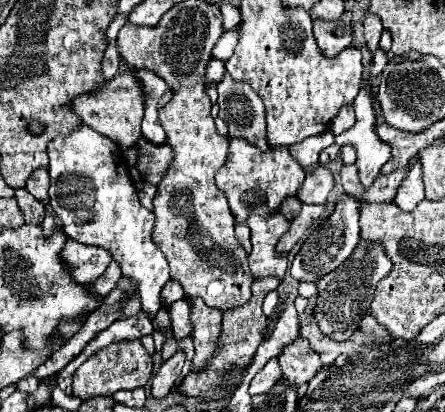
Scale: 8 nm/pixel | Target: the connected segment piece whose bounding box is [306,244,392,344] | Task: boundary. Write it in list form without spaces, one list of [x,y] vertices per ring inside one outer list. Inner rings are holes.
[[[358,244],[356,252],[352,252],[352,256],[340,268],[336,268],[336,272],[324,276],[318,282],[318,302],[316,302],[316,298],[312,298],[306,312],[310,312],[310,314],[314,312],[314,318],[320,326],[320,330],[336,342],[348,340],[348,336],[352,336],[352,332],[362,328],[362,332],[376,334],[382,338],[382,344],[388,344],[388,338],[390,338],[388,330],[384,330],[376,322],[376,318],[372,314],[368,314],[368,310],[372,304],[376,284],[390,272],[390,268],[392,268],[392,262],[386,256],[382,244]]]

